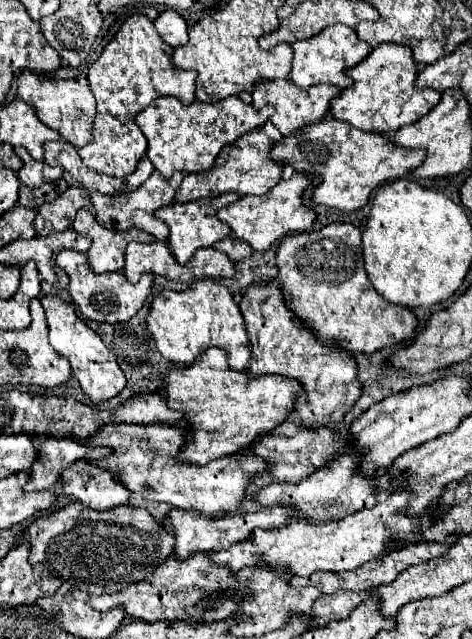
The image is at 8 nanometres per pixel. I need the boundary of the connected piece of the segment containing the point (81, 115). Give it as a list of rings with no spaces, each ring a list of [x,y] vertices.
[[[23,70],[19,74],[17,92],[25,104],[31,104],[37,110],[37,116],[45,126],[57,130],[75,148],[83,148],[85,144],[91,142],[91,126],[95,118],[95,98],[87,84],[81,84],[77,80],[43,78],[41,74]]]

